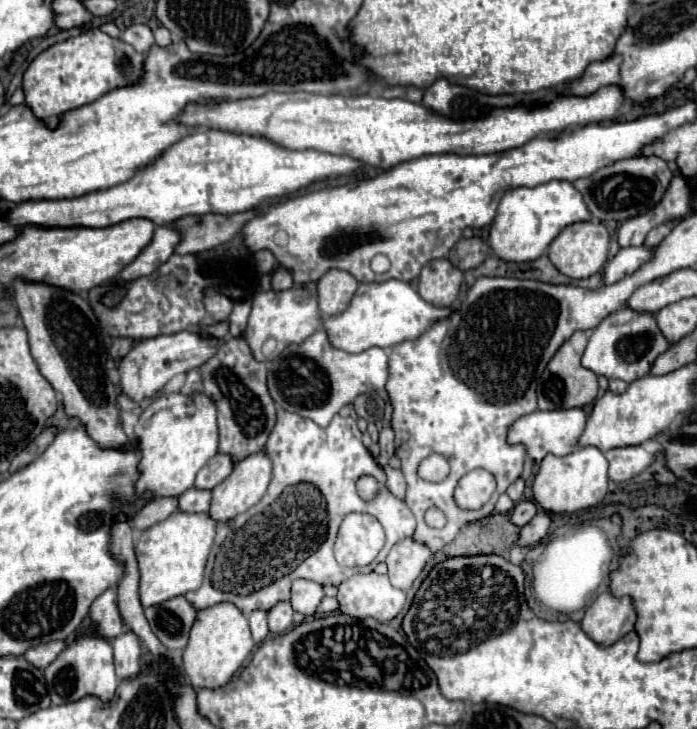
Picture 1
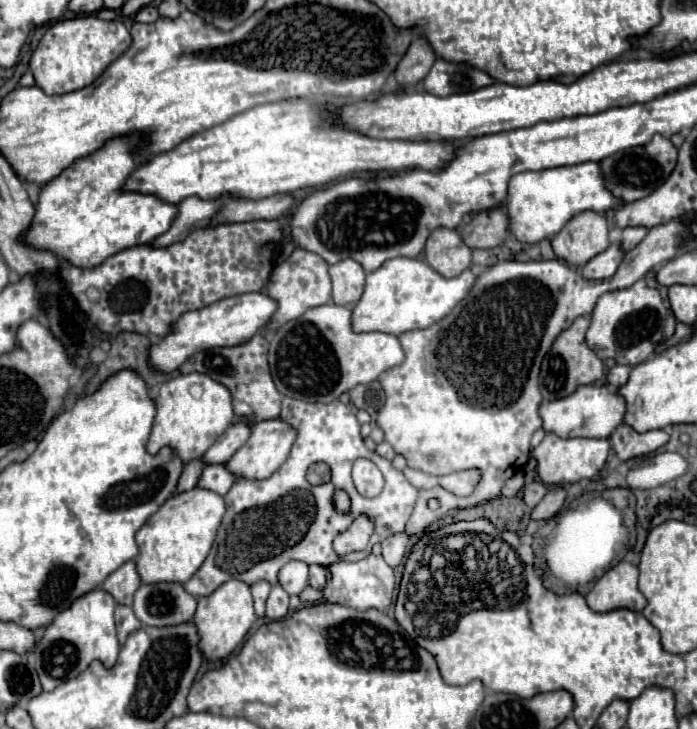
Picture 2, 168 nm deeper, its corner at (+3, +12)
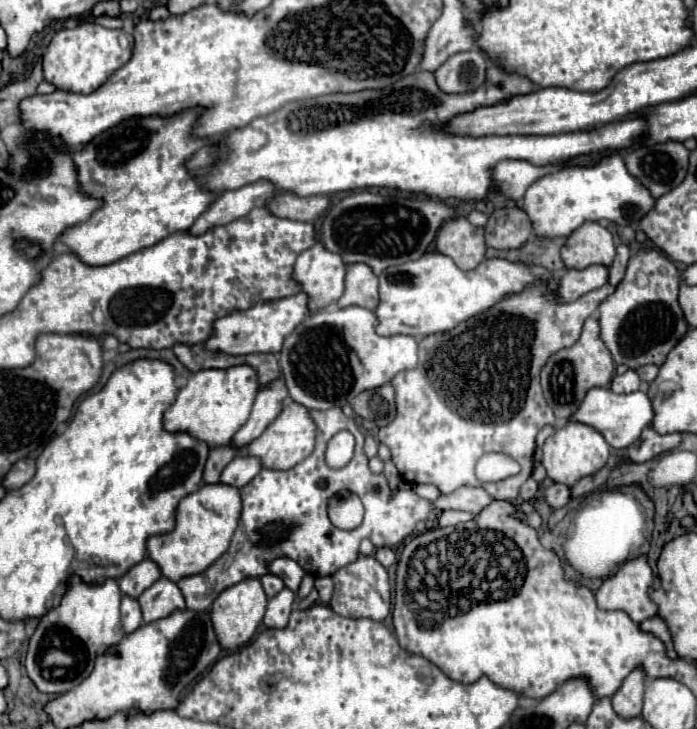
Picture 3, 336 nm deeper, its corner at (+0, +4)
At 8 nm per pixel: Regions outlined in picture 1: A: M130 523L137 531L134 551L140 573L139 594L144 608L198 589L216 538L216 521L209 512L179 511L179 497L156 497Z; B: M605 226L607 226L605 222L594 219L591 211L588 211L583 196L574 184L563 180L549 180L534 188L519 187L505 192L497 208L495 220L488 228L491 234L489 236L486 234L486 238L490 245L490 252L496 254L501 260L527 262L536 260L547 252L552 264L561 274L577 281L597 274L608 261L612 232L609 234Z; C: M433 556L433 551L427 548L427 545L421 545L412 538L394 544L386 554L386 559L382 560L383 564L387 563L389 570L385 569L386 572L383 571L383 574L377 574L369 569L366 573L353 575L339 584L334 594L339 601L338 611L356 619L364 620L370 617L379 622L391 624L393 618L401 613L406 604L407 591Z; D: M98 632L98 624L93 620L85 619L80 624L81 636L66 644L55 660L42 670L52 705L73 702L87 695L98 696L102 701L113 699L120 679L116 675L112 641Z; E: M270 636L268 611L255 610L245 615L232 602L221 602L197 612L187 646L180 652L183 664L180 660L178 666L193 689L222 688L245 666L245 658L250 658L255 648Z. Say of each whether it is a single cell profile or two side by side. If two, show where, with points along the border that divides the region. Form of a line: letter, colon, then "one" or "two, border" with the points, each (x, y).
A: two, border (178, 511), (174, 511), (164, 519), (138, 532)
B: two, border (593, 219), (577, 221), (567, 225), (550, 242), (547, 246), (547, 251)
C: two, border (386, 571), (390, 583), (394, 587), (403, 589), (406, 592)
D: one
E: two, border (248, 615), (247, 619), (251, 636), (257, 645)

